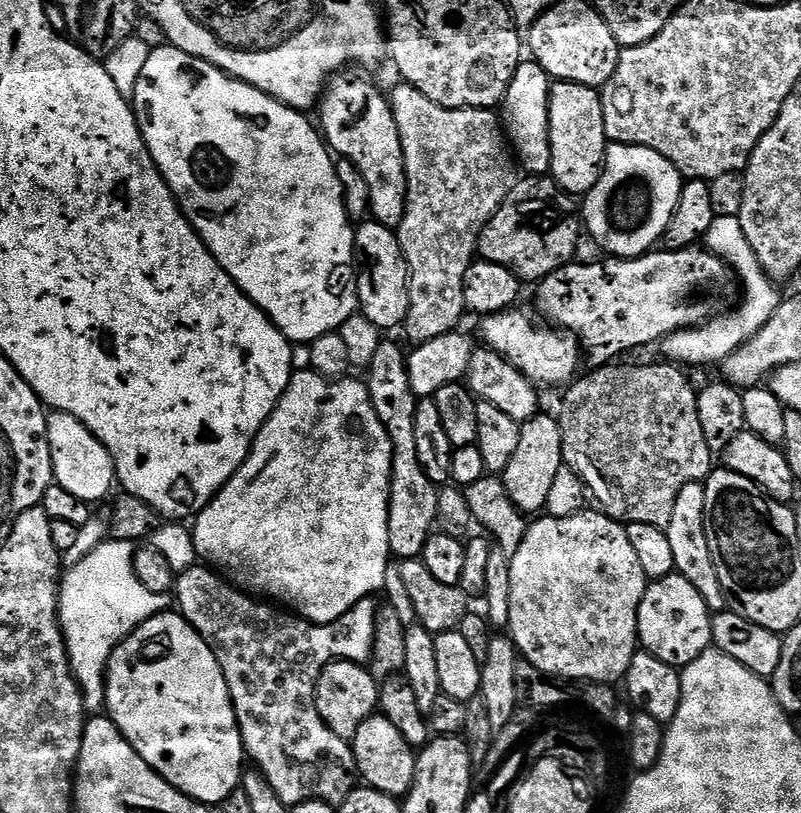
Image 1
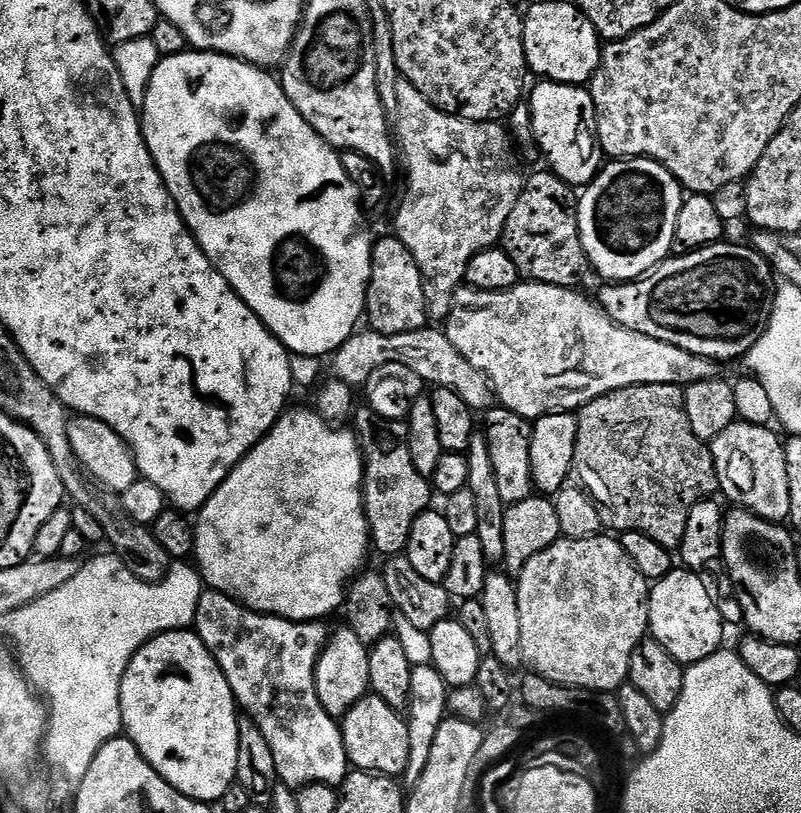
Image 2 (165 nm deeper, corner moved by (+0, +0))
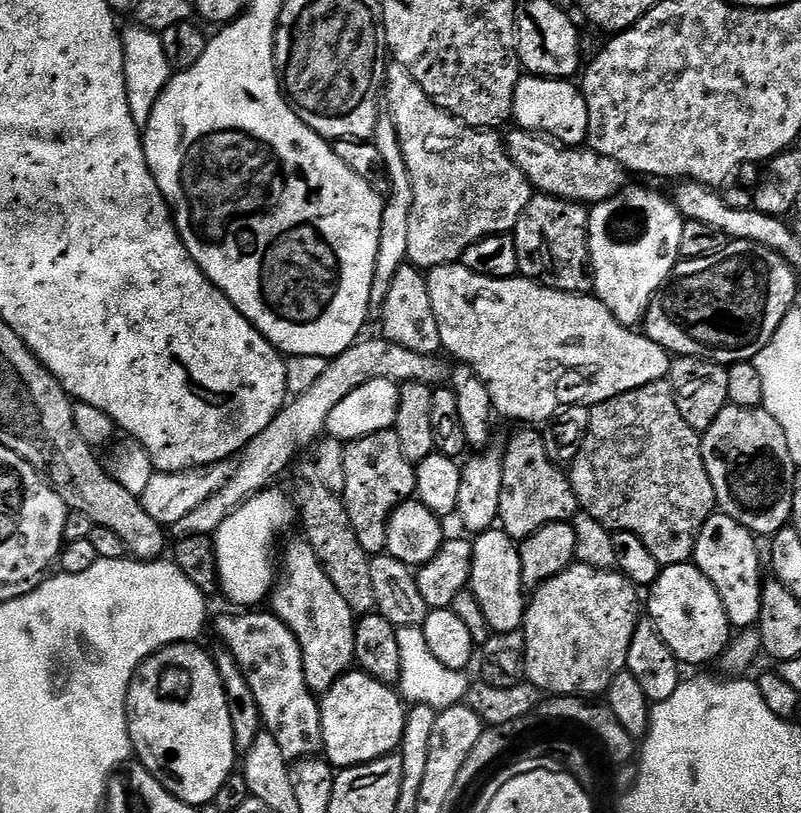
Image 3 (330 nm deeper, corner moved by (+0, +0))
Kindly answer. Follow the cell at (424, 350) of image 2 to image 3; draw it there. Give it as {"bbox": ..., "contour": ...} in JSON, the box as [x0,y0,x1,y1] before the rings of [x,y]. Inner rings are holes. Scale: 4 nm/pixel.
{"bbox":[170,338,446,538],"contour":[[[361,338],[342,354],[331,357],[322,378],[318,378],[318,382],[314,382],[314,386],[310,386],[310,390],[306,390],[301,396],[289,399],[270,422],[270,426],[266,426],[266,430],[262,430],[258,438],[254,438],[244,447],[235,461],[236,469],[228,472],[225,484],[213,496],[206,498],[206,502],[198,502],[198,507],[192,513],[186,514],[186,518],[170,525],[171,535],[173,532],[173,537],[176,538],[211,537],[218,526],[222,526],[222,522],[226,522],[226,518],[234,510],[238,510],[238,506],[276,482],[291,466],[292,459],[302,448],[311,449],[325,435],[330,410],[334,410],[334,406],[338,406],[338,402],[346,398],[346,394],[354,394],[358,386],[371,380],[417,380],[423,384],[435,385],[446,376],[446,368],[444,372],[444,364],[440,359],[439,355],[418,354],[414,350],[406,350],[406,346],[398,346],[383,338]]]}

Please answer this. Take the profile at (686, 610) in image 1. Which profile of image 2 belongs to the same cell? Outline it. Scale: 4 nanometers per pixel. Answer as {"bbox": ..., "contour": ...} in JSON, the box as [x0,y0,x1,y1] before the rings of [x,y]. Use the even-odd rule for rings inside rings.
{"bbox":[648,570,726,666],"contour":[[[673,570],[666,578],[655,581],[648,594],[648,630],[678,662],[691,666],[721,651],[726,625],[720,616],[711,587],[704,585],[705,577],[691,570]]]}

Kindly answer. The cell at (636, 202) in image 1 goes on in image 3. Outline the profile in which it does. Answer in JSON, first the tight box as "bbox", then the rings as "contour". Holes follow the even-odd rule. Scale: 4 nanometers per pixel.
{"bbox":[588,186,686,329],"contour":[[[625,186],[619,192],[615,192],[609,200],[591,205],[588,213],[588,255],[596,299],[606,306],[606,310],[610,310],[610,314],[618,323],[635,329],[643,325],[650,302],[657,292],[669,283],[682,259],[680,247],[686,221],[669,197],[667,200],[660,192],[632,187]]]}

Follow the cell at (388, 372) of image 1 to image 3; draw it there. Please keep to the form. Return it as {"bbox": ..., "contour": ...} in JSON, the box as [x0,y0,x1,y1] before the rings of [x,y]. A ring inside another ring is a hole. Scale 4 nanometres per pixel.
{"bbox":[342,430,416,557],"contour":[[[395,430],[375,432],[357,440],[349,440],[344,444],[344,465],[346,466],[346,486],[342,499],[350,516],[350,527],[358,536],[358,543],[362,550],[366,550],[369,557],[381,555],[387,549],[386,534],[388,520],[392,512],[402,502],[413,499],[416,494],[416,470],[409,460],[402,454],[402,445],[398,443]]]}

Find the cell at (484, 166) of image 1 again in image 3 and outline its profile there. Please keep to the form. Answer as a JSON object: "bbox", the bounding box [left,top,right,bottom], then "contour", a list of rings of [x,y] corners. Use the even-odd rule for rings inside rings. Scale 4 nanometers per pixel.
{"bbox":[383,62,534,270],"contour":[[[395,62],[389,63],[386,68],[386,79],[383,91],[386,93],[386,112],[392,117],[394,126],[398,130],[398,142],[402,146],[402,154],[406,158],[406,170],[410,170],[410,178],[414,186],[414,206],[410,210],[410,246],[408,247],[408,260],[415,264],[421,270],[431,270],[441,268],[444,264],[457,263],[463,257],[464,252],[470,246],[474,246],[474,242],[478,242],[483,236],[490,236],[493,232],[511,233],[515,229],[518,218],[522,214],[522,210],[526,210],[526,206],[534,195],[532,183],[526,178],[526,174],[522,174],[522,170],[508,157],[508,149],[505,141],[500,140],[495,131],[477,130],[475,128],[467,128],[465,124],[460,123],[454,116],[449,116],[447,112],[441,110],[431,98],[424,93],[422,86],[418,86],[418,82],[414,82],[414,78],[410,74],[410,70],[406,70],[406,66]]]}

